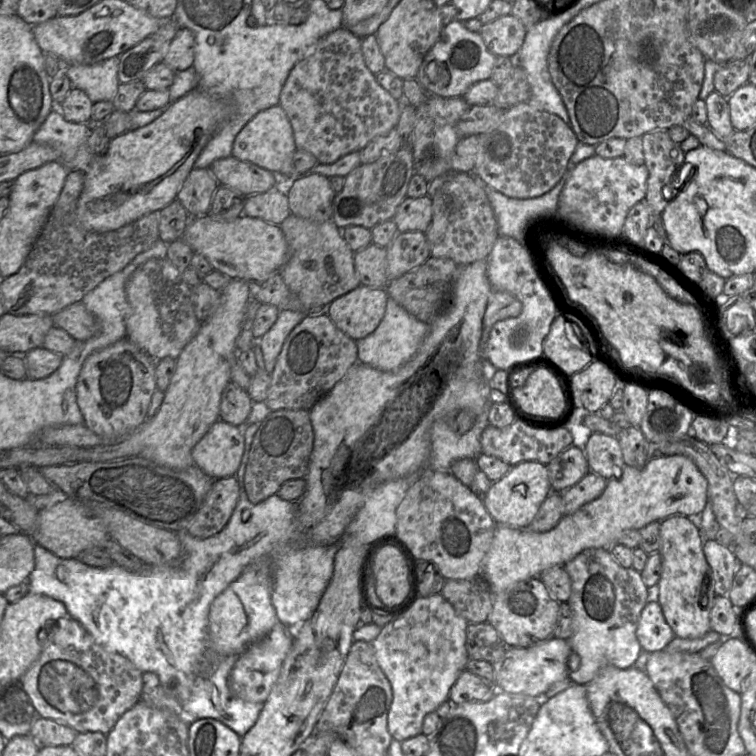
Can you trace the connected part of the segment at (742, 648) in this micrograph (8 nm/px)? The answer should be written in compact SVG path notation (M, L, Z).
M736 633L711 657L710 663L724 684L736 693L743 691L743 683L752 670L753 656Z

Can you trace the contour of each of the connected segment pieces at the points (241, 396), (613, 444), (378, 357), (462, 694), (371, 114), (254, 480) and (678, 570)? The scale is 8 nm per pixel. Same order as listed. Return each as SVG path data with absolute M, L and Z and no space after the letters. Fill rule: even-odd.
M230 381L221 395L219 420L237 427L246 426L252 403L247 391Z
M588 433L583 439L590 472L610 480L619 476L625 466L617 437L601 433Z
M389 297L378 327L366 337L355 340L358 362L382 371L396 370L416 353L429 330L429 323L418 320Z
M468 670L461 672L450 690L449 700L453 705L468 702L487 702L498 690Z
M341 27L331 32L319 43L312 55L301 60L292 68L281 89L278 105L283 108L291 123L296 148L298 150L305 150L314 155L318 163L331 164L346 154L360 151L372 139L387 134L391 129L396 127L398 123L402 101L394 99L388 91L381 87L376 81L374 74L366 66L362 52L362 39L363 38L354 35L345 27Z
M275 410L258 423L249 451L244 475L244 491L252 503L259 503L276 494L281 485L290 479L305 478L313 449L313 428L309 410Z
M673 515L660 523L662 572L658 583L658 602L675 637L697 639L711 630L710 612L717 595L712 571L703 552L703 543L704 537L695 519Z

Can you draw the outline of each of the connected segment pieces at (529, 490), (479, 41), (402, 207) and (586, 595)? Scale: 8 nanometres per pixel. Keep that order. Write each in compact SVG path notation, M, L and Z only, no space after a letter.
M523 461L512 466L505 476L493 482L482 496L482 502L497 525L527 529L552 491L547 467L539 462Z
M446 21L439 39L424 57L416 79L429 95L463 97L473 84L491 78L496 58L479 32L468 30L462 21Z
M428 195L418 198L406 197L398 206L393 221L400 232L425 233L432 221L432 198Z
M606 548L586 549L566 563L564 569L571 579L571 594L567 603L573 617L573 634L567 640L571 648L568 678L572 683L587 685L604 667L633 667L642 651L636 637L636 629L641 611L648 603L648 587L644 584L641 574L633 567L622 567L612 556L610 549Z

